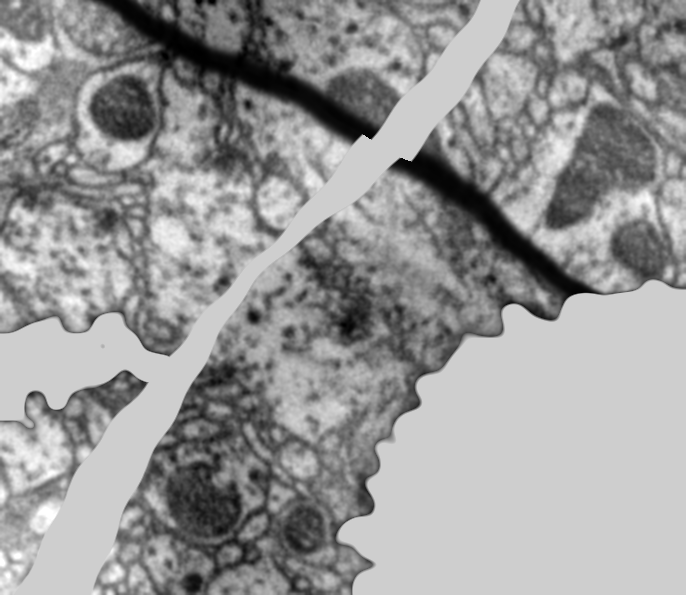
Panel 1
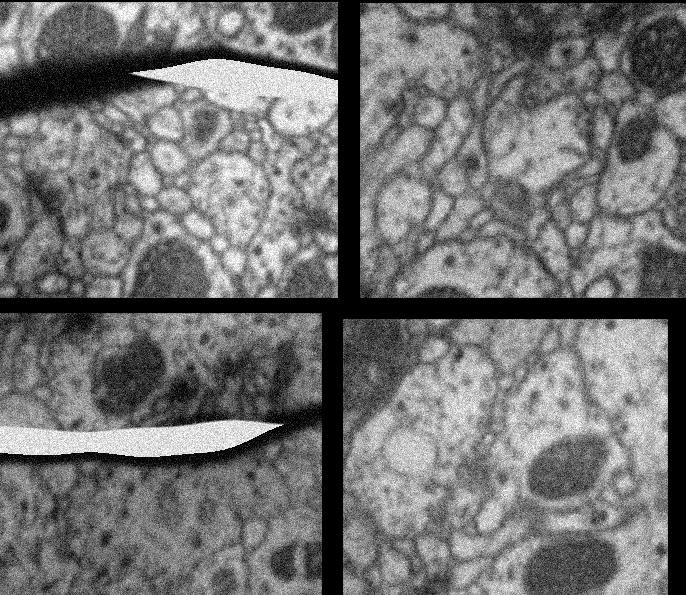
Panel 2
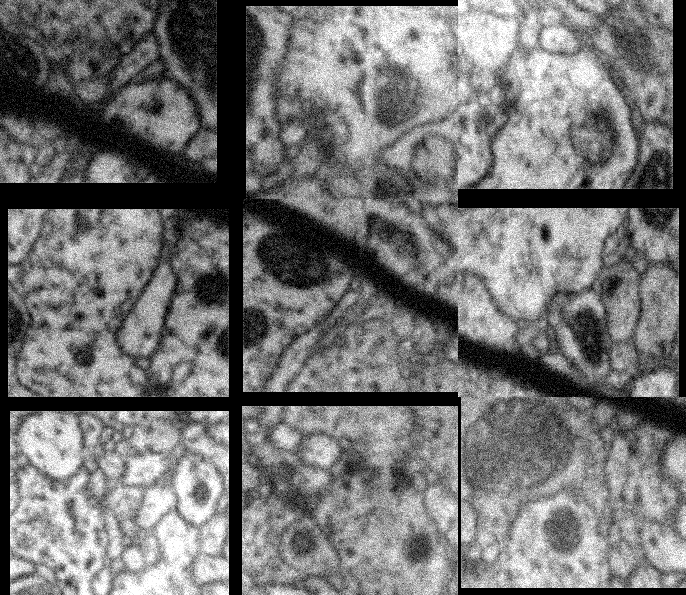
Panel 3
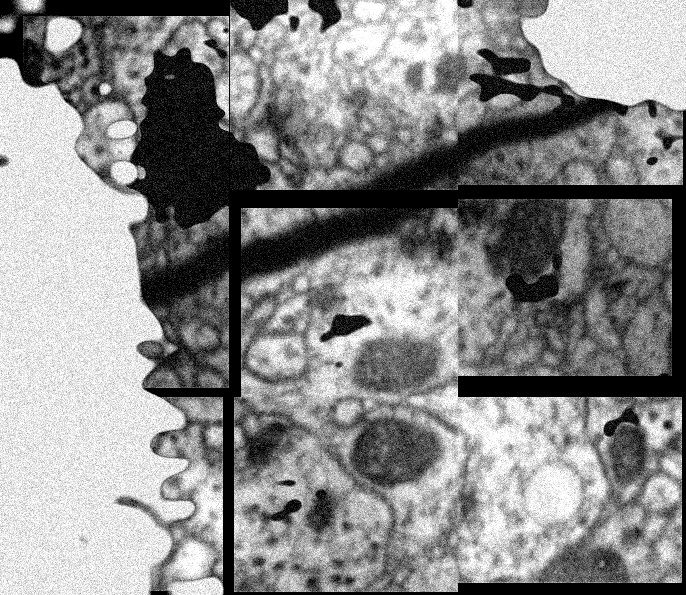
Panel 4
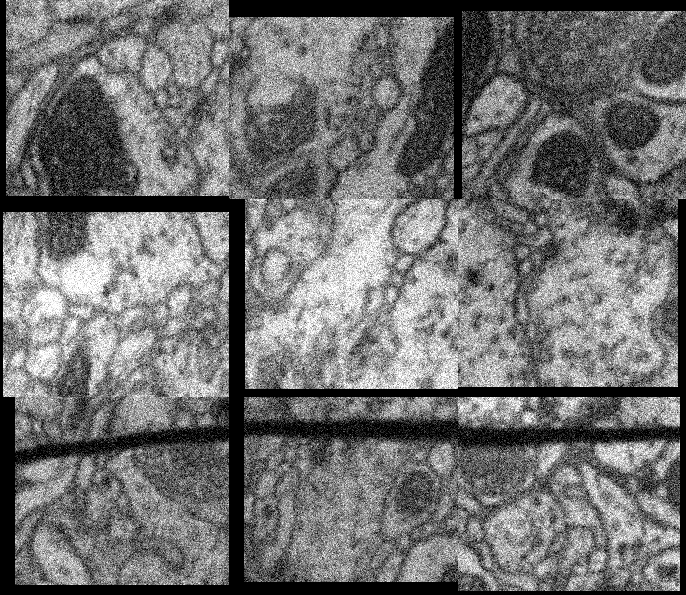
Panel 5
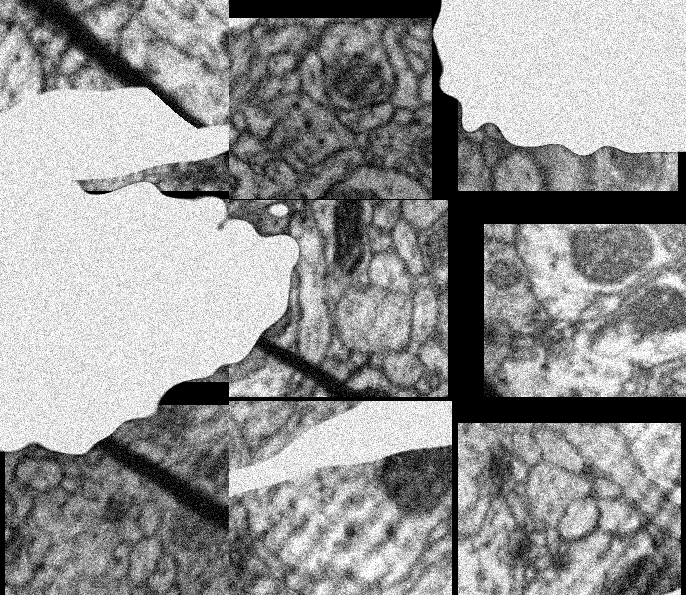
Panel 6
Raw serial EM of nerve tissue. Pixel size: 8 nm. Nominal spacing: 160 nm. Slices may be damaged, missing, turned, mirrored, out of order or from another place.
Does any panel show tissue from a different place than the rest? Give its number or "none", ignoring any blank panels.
none

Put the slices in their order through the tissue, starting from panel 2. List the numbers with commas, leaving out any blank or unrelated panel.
2, 4, 3, 6, 5, 1

